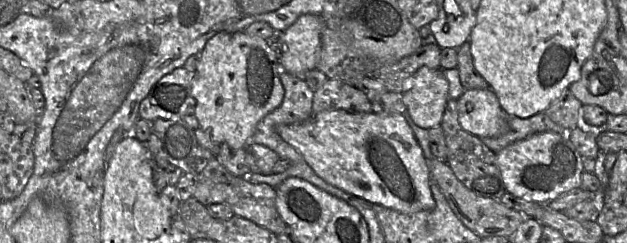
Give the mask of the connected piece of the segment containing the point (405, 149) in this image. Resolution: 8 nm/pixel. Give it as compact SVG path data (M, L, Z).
M324 110L312 114L302 123L277 125L276 132L303 156L320 178L347 193L405 214L433 210L436 205L430 189L429 161L424 157L412 128L401 113Z

